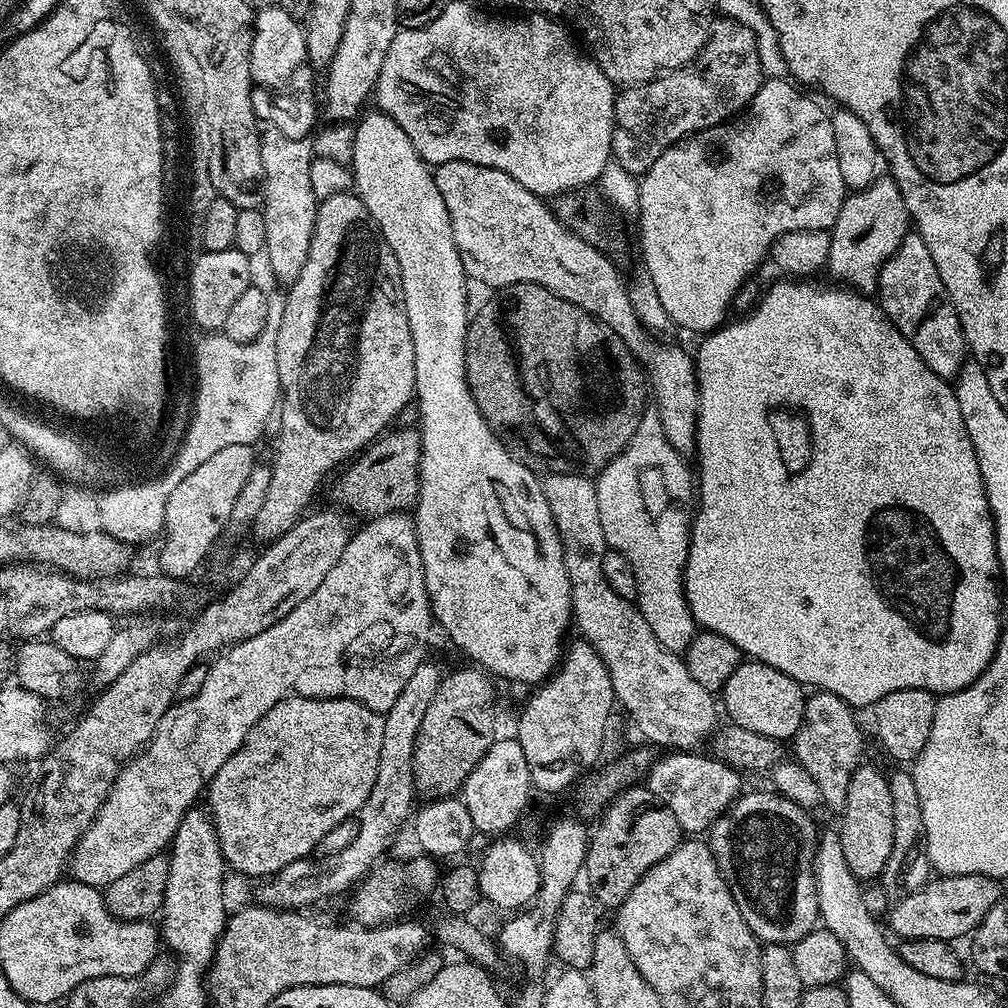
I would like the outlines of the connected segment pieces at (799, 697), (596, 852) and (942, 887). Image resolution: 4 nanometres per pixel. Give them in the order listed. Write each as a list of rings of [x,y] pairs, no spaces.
[[[759,662],[740,663],[738,670],[734,670],[734,674],[730,674],[730,678],[722,690],[723,696],[724,704],[722,700],[722,708],[723,711],[724,708],[728,711],[727,719],[731,723],[742,726],[746,730],[754,730],[754,734],[766,734],[766,738],[774,738],[781,742],[791,741],[796,731],[799,730],[804,717],[805,689],[794,678],[782,674],[782,670],[778,670],[769,664]]]
[[[629,786],[623,792],[618,793],[612,803],[603,809],[596,828],[591,829],[588,842],[588,853],[584,859],[583,875],[588,875],[587,887],[590,889],[596,901],[602,906],[619,906],[628,897],[630,890],[641,876],[656,863],[657,860],[667,856],[682,839],[682,833],[678,826],[678,818],[670,814],[670,810],[663,802],[650,791],[647,786]]]
[[[966,872],[963,874],[944,874],[929,879],[928,883],[916,892],[901,895],[900,900],[891,905],[886,917],[887,927],[892,927],[891,935],[906,940],[946,940],[957,942],[971,937],[977,926],[990,914],[990,910],[1002,899],[999,879],[988,874]]]

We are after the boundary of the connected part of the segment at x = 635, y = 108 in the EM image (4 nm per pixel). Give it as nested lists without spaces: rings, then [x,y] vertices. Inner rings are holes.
[[[713,19],[712,26],[708,29],[708,40],[696,59],[686,66],[676,68],[673,72],[665,72],[657,76],[655,80],[625,87],[617,95],[611,159],[620,164],[622,170],[626,170],[630,175],[637,178],[644,176],[654,162],[662,157],[663,152],[673,144],[692,136],[695,132],[723,124],[724,121],[731,120],[742,113],[758,94],[765,79],[762,62],[758,58],[755,34],[745,24],[739,24],[737,20]]]

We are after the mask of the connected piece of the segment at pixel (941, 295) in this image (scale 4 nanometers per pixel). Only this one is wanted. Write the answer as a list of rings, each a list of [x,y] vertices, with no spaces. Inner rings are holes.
[[[910,234],[902,246],[889,260],[884,263],[880,271],[878,285],[878,303],[888,320],[900,333],[918,350],[918,358],[938,374],[938,378],[952,382],[960,375],[966,357],[969,355],[968,343],[964,340],[962,322],[946,294],[946,286],[942,286],[942,277],[938,274],[938,266],[934,266],[934,258],[930,258],[930,250],[926,250],[926,242],[921,236]]]

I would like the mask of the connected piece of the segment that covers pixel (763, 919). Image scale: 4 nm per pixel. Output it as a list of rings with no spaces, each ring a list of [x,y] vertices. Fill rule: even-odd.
[[[745,791],[731,804],[727,812],[713,822],[706,836],[706,843],[712,849],[714,858],[720,867],[720,873],[732,892],[742,918],[750,926],[756,939],[764,944],[797,944],[806,934],[817,927],[820,920],[818,890],[816,889],[816,845],[818,827],[811,820],[809,813],[787,800],[775,791]]]

